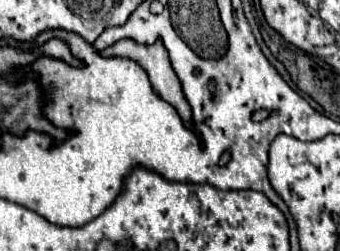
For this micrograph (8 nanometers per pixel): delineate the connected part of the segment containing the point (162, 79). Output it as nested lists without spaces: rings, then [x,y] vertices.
[[[119,40],[101,54],[131,58],[137,64],[141,64],[143,68],[149,68],[149,80],[151,80],[155,92],[163,100],[173,104],[177,108],[179,116],[183,118],[183,122],[187,126],[191,126],[191,108],[189,108],[189,104],[187,104],[187,100],[185,100],[185,96],[181,92],[179,78],[171,68],[167,50],[165,50],[161,40],[157,40],[153,46],[141,46],[141,44],[133,42],[133,40]]]

